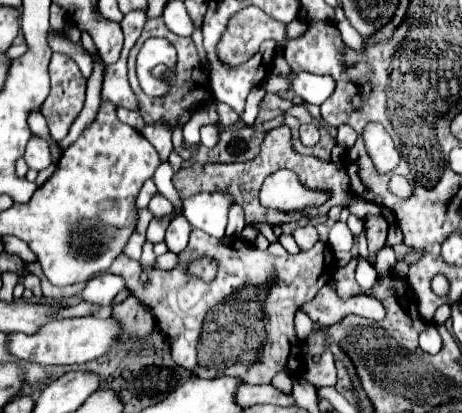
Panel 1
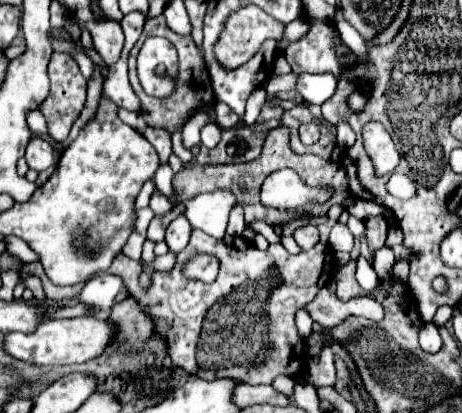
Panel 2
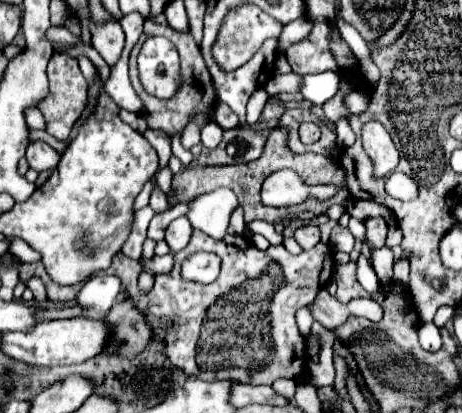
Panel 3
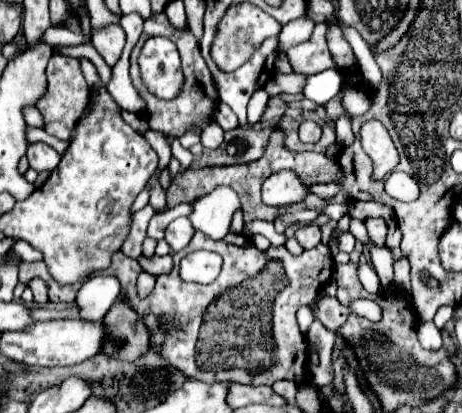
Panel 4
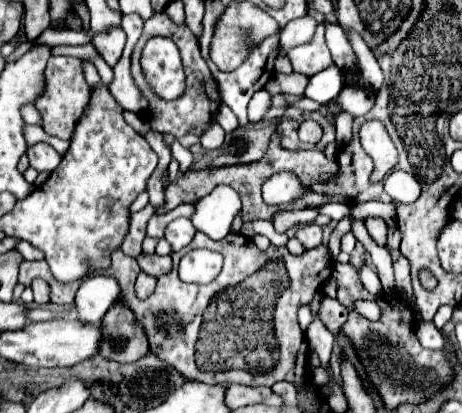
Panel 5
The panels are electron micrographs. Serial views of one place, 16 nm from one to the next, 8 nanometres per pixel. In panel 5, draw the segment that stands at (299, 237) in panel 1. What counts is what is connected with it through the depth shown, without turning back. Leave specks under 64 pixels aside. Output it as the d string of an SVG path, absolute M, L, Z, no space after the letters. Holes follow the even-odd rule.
M306 224L306 226L300 226L298 232L296 232L296 238L300 240L300 244L310 250L310 248L316 248L320 242L322 242L322 228L318 224Z

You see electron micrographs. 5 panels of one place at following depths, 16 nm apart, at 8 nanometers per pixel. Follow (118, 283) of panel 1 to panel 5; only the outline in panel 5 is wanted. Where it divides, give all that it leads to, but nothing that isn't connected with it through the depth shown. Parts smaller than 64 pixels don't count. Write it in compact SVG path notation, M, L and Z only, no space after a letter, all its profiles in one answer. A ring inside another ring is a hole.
M106 274L88 276L76 294L78 320L90 324L100 322L108 312L108 308L116 302L118 294L120 294L120 286L112 276Z

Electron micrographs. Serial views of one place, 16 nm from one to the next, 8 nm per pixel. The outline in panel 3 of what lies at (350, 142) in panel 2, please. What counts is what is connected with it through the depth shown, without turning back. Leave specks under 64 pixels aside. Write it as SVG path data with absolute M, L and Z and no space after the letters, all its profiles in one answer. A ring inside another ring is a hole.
M340 120L336 124L336 146L338 148L348 148L348 146L354 144L354 140L356 140L356 134L352 132L350 124L346 120Z

